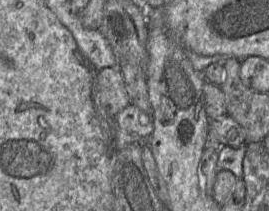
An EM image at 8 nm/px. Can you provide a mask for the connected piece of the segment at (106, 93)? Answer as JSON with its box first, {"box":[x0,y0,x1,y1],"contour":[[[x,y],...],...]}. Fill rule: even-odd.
{"box":[94,67,131,118],"contour":[[[105,67],[97,71],[94,99],[97,105],[112,118],[131,103],[119,68]]]}

